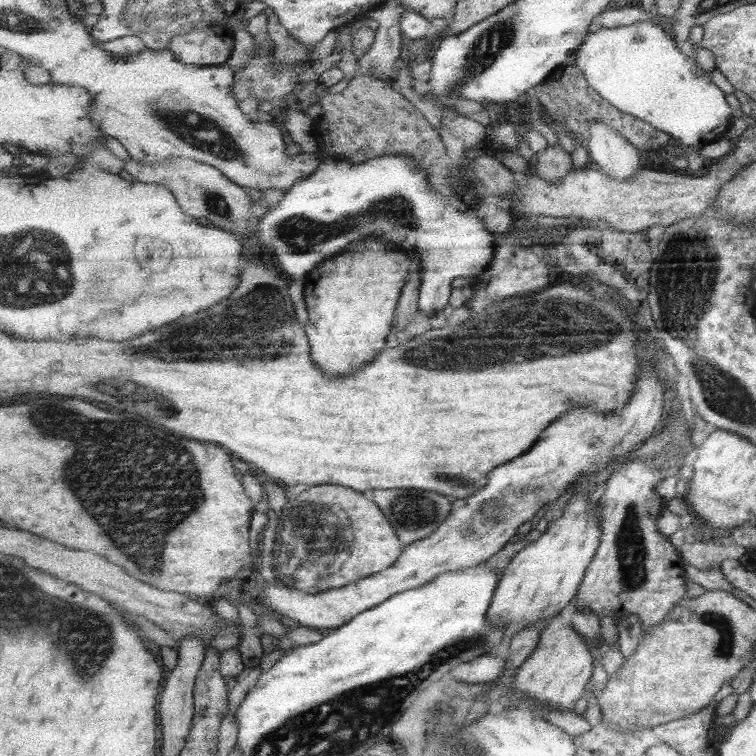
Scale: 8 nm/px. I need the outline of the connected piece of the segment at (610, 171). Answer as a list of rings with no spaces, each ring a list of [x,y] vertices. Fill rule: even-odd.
[[[591,124],[587,152],[591,163],[612,179],[632,179],[641,170],[638,149],[605,124]]]

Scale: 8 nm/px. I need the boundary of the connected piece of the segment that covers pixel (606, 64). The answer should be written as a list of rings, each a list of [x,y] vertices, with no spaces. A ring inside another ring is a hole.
[[[652,21],[591,32],[584,37],[574,62],[584,71],[587,82],[600,90],[612,106],[644,118],[644,122],[672,134],[682,144],[703,146],[724,137],[730,128],[733,108],[728,105],[726,94]]]

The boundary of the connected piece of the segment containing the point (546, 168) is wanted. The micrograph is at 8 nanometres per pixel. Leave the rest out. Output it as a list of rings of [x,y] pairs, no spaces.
[[[548,144],[540,157],[535,159],[534,165],[540,177],[556,185],[570,173],[574,167],[574,158],[572,158],[572,153],[564,148],[552,147]]]

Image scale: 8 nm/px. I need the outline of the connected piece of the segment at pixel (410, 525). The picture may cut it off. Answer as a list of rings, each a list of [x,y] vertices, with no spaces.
[[[381,489],[373,490],[373,498],[391,519],[404,546],[431,537],[448,520],[455,500],[445,494],[422,489]]]

